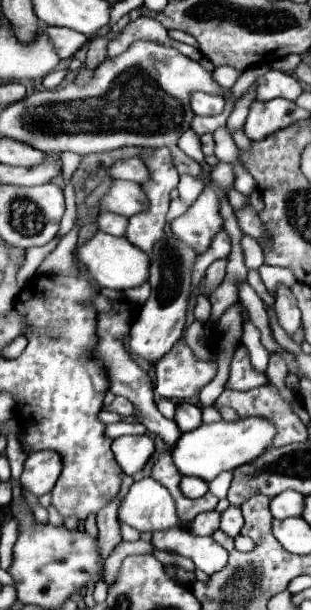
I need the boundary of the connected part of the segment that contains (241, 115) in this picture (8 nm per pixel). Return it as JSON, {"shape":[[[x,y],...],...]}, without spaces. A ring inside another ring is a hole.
{"shape":[[[254,87],[248,89],[248,93],[236,103],[234,111],[230,113],[228,123],[226,123],[226,129],[228,129],[230,133],[234,133],[234,131],[238,131],[238,129],[244,127],[244,121],[246,121],[246,115],[248,115],[248,109],[250,109],[250,101],[252,101],[252,99],[254,99]]]}

